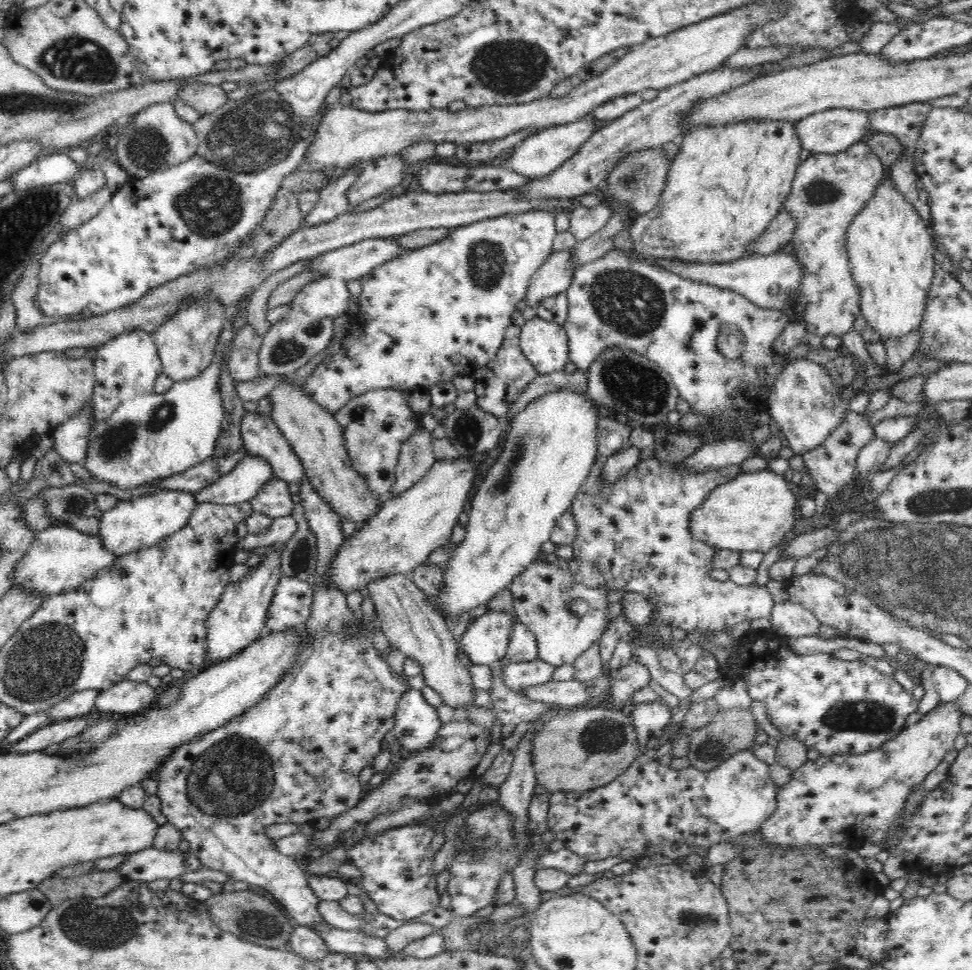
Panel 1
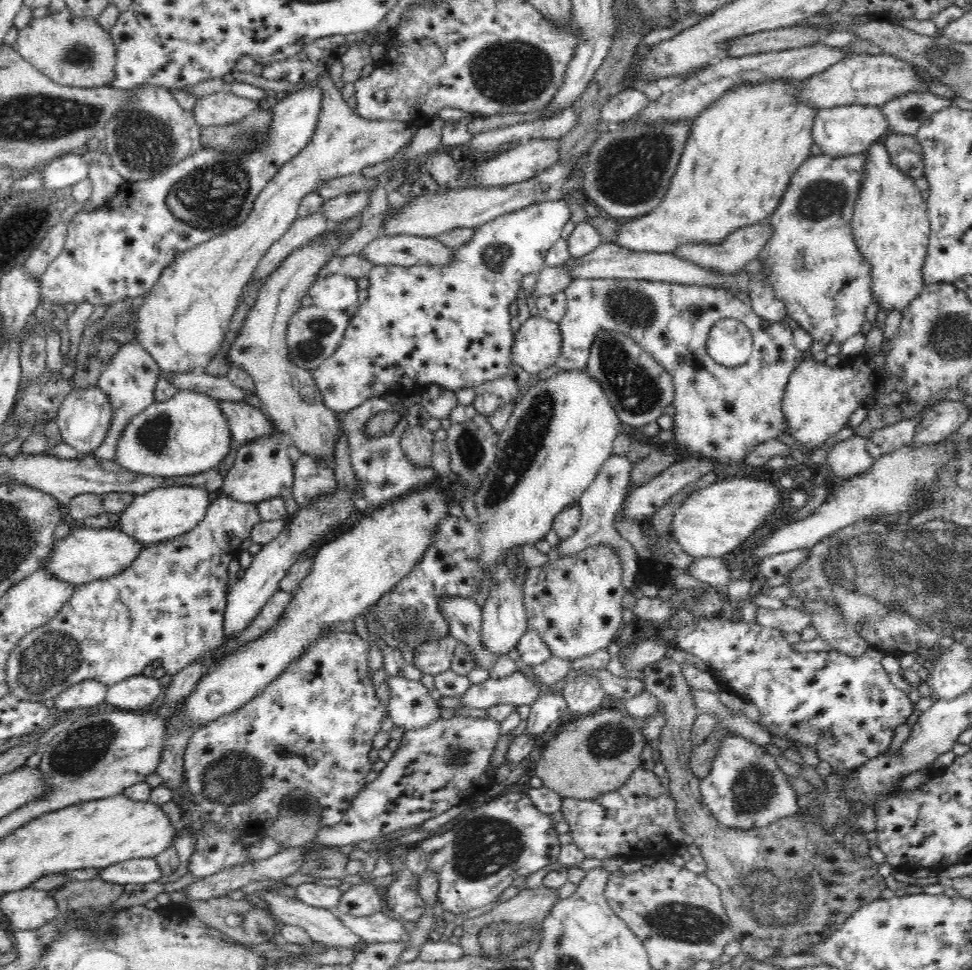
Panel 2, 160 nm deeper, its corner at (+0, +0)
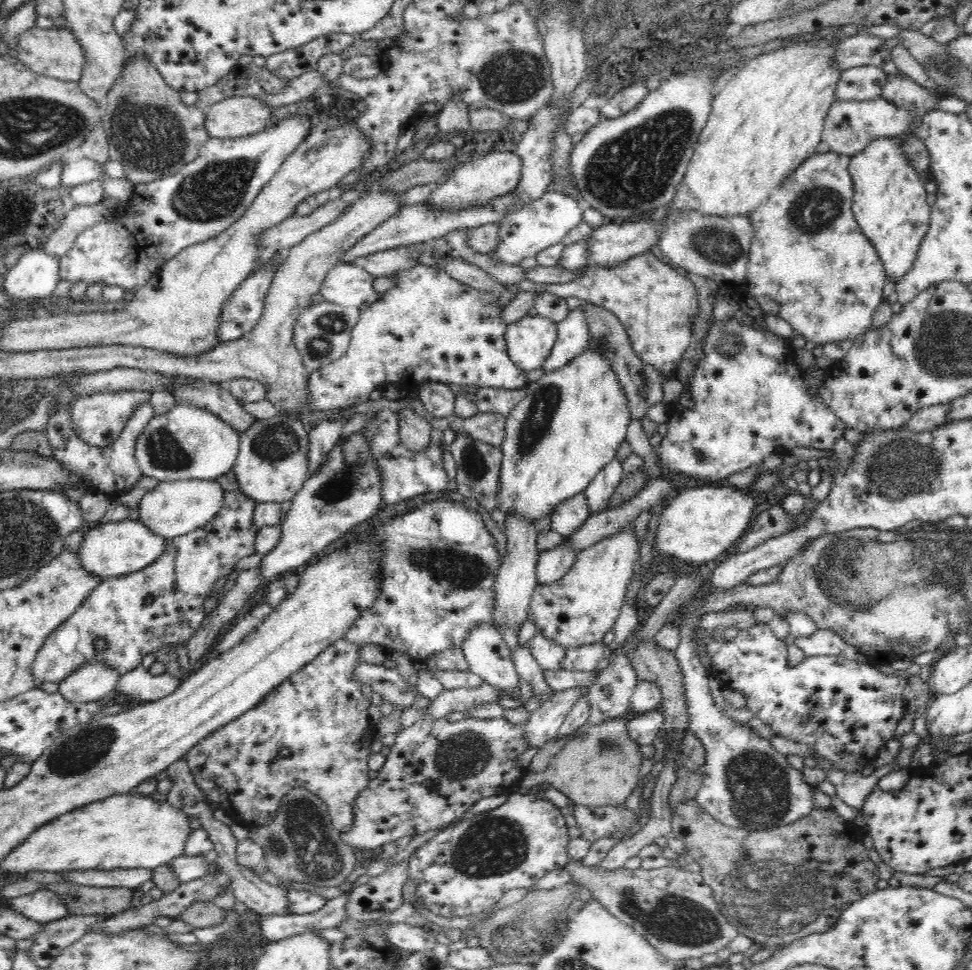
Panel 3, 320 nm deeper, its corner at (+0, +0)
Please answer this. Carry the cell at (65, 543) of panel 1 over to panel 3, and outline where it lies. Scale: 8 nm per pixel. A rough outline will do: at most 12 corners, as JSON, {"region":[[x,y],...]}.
{"region":[[140,520],[100,522],[76,555],[105,579],[144,570],[167,540]]}

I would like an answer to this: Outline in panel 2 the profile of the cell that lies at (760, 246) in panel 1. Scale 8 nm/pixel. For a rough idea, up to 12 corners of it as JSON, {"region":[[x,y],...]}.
{"region":[[765,223],[716,243],[684,243],[674,256],[722,274],[742,270],[765,247]]}

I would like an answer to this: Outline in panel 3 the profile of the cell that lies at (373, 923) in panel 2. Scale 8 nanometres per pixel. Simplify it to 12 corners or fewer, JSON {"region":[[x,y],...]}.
{"region":[[396,923],[384,930],[390,945],[413,953],[432,950],[431,929]]}

